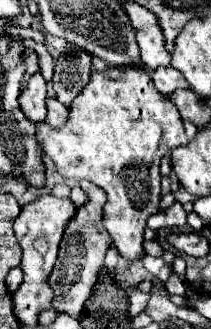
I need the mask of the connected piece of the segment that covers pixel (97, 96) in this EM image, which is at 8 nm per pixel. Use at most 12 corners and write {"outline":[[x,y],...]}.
{"outline":[[143,66],[91,74],[37,142],[107,192],[119,254],[145,254],[161,142],[189,140]]}

